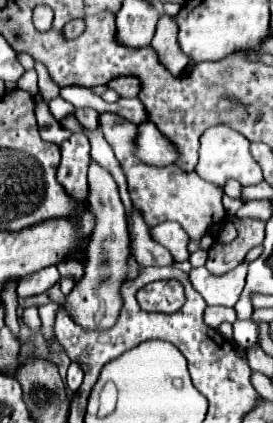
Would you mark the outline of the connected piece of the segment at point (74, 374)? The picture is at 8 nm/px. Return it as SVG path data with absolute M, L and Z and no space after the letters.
M72 363L72 365L68 367L68 387L70 387L72 391L76 391L76 389L80 387L80 383L82 383L82 377L84 377L84 373L82 373L80 365L78 365L78 363Z

